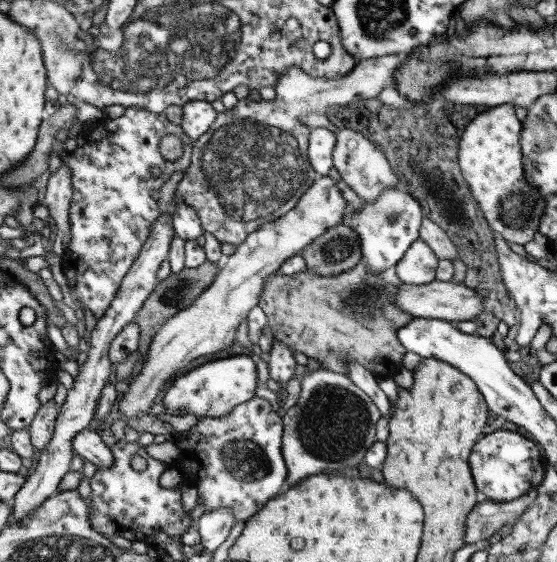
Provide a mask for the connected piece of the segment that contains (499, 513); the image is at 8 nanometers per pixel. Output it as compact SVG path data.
M535 489L510 499L509 501L493 501L480 496L478 502L469 510L464 525L463 541L475 544L477 541L488 540L496 531L507 535L510 527L516 522L523 510L537 495Z

